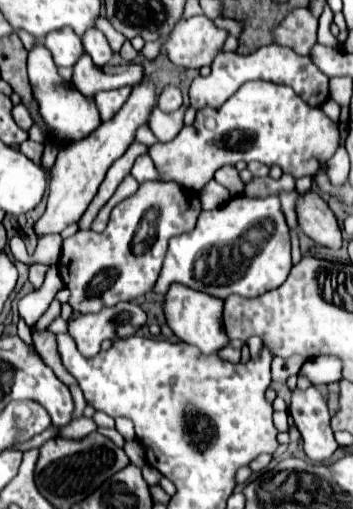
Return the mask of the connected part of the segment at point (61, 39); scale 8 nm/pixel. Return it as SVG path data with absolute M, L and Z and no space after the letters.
M61 28L59 32L49 32L43 44L51 50L57 66L73 66L83 54L81 38L71 32L71 28Z

